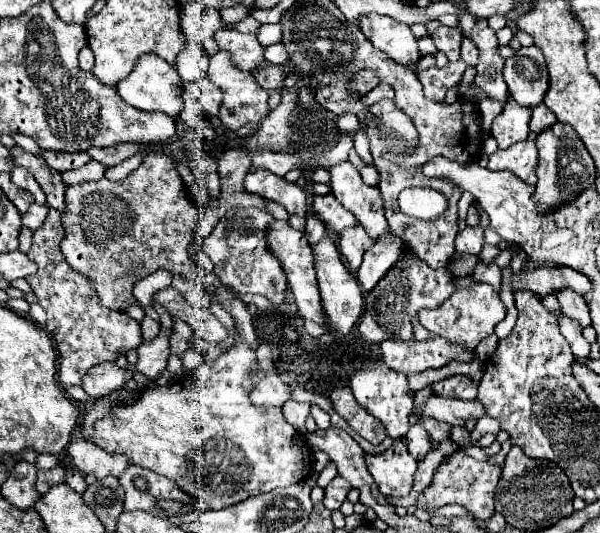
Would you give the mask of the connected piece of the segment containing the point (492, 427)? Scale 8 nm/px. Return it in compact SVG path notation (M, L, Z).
M483 416L483 420L477 420L477 424L475 424L475 428L471 430L471 434L469 434L469 438L471 438L471 444L473 446L477 446L477 442L479 442L479 438L481 436L485 436L485 434L499 434L499 424L497 424L497 420L493 420L491 416Z

